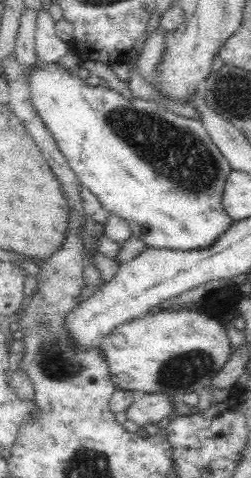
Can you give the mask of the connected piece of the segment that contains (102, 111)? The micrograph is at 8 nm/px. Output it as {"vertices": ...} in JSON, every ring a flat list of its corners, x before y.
{"vertices":[[57,61,34,62,33,66,25,68,25,78,33,110,38,114,46,129,55,139,58,149,63,153,72,172,76,174,81,187,85,187,88,191,91,191,98,198,98,201,104,209,126,220,126,223,130,226,132,236,136,236,147,246,185,250,209,246,213,244,214,240,217,240,217,237,222,232,228,229,228,226,233,220,224,211,221,204,221,197,226,176,231,173,232,168,230,168,229,162,220,153,220,150,212,143,210,136,206,133,202,122,198,118,184,117,172,113,162,104,156,103,155,101,148,101,147,99,140,99,134,96,126,99,122,93,116,91,116,89,108,84,88,84,85,79,76,76,76,74,72,74,68,68,64,68]]}

